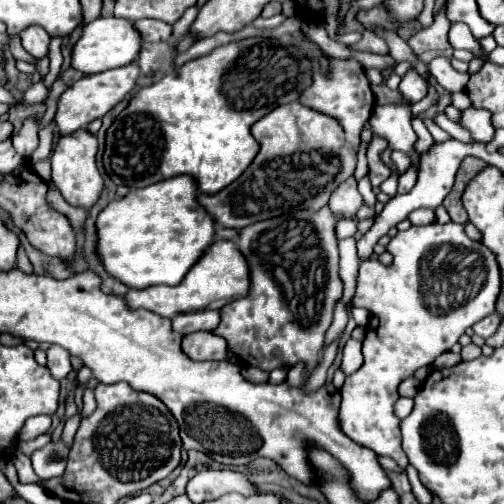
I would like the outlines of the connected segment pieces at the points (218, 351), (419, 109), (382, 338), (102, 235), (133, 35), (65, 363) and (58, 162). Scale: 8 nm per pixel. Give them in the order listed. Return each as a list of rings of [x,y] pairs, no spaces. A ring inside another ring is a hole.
[[[194,332],[182,338],[182,350],[192,360],[228,360],[228,344],[214,332]]]
[[[430,86],[430,92],[428,92],[428,96],[420,102],[420,104],[414,104],[412,106],[412,116],[420,116],[422,112],[426,112],[432,104],[434,104],[434,100],[436,100],[436,92],[434,92],[434,88]]]
[[[454,222],[442,226],[442,236],[440,224],[412,226],[406,232],[398,232],[390,240],[388,252],[394,256],[394,262],[390,266],[382,266],[378,260],[360,264],[358,286],[352,304],[368,308],[372,312],[372,318],[368,322],[366,338],[362,344],[364,364],[360,370],[346,378],[340,390],[340,424],[354,442],[372,448],[378,456],[392,458],[402,470],[406,470],[408,458],[400,446],[400,420],[392,412],[392,406],[398,400],[396,388],[404,378],[412,376],[414,370],[418,370],[420,366],[430,366],[440,352],[450,350],[466,328],[496,310],[502,278],[496,256],[484,244],[470,244],[470,238],[464,234],[464,226],[456,226]],[[432,276],[440,284],[440,292],[432,292]]]
[[[190,176],[168,178],[140,190],[130,190],[124,198],[110,202],[96,218],[96,254],[104,270],[128,288],[148,288],[158,284],[176,286],[214,238],[214,222],[196,202],[196,184]]]
[[[96,18],[82,28],[80,40],[72,48],[72,68],[82,74],[96,74],[136,60],[140,50],[140,34],[132,28],[132,22],[122,18]]]
[[[52,344],[46,354],[48,354],[48,370],[50,370],[50,374],[52,374],[56,380],[66,378],[66,374],[72,370],[70,354],[68,354],[64,348],[56,346],[56,344]]]
[[[80,128],[66,136],[60,134],[56,140],[56,148],[50,158],[52,160],[52,180],[56,188],[60,190],[60,194],[64,196],[64,200],[72,206],[90,208],[100,196],[104,180],[96,168],[96,152],[98,152],[98,142],[94,134],[90,134],[86,128]]]

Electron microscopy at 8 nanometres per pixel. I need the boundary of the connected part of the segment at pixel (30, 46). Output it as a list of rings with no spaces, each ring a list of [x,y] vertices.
[[[32,24],[30,28],[24,28],[20,32],[20,40],[22,40],[22,46],[26,52],[30,52],[34,58],[42,58],[48,54],[48,42],[50,42],[50,36],[44,28],[40,28],[38,24]]]

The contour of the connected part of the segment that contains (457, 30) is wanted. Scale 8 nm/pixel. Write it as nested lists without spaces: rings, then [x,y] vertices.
[[[452,24],[450,26],[450,32],[448,32],[448,40],[450,40],[452,48],[464,48],[464,50],[472,52],[476,58],[488,60],[488,52],[484,52],[484,48],[470,34],[470,30],[468,30],[466,24]]]

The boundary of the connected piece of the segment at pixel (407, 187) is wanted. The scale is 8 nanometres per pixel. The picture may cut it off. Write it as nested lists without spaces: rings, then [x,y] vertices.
[[[408,168],[408,172],[398,178],[398,194],[410,192],[412,186],[416,184],[416,176],[418,176],[418,172],[412,172],[412,168]]]

